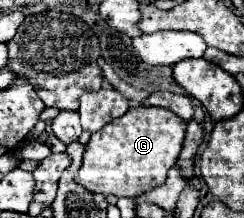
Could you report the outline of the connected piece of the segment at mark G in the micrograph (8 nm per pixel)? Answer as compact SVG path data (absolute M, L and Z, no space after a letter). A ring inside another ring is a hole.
M144 105L130 107L120 119L92 133L76 181L92 193L138 197L166 181L168 169L178 161L184 135L186 123L172 111Z

